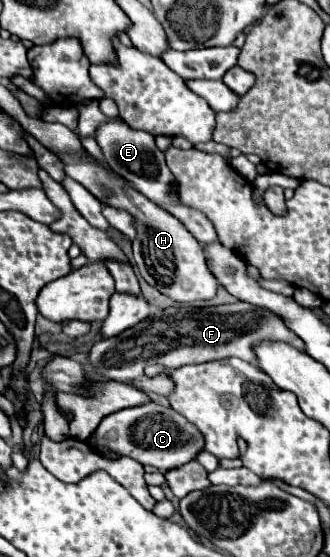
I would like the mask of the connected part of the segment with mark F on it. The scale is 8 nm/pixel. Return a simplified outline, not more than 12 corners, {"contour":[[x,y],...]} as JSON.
{"contour":[[166,307],[92,345],[96,377],[170,395],[178,369],[252,343],[304,349],[266,309]]}

